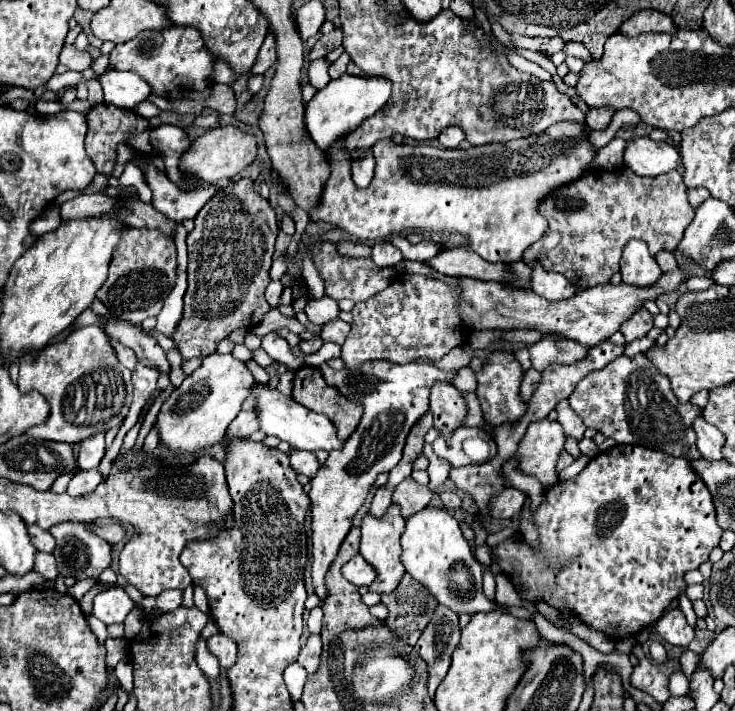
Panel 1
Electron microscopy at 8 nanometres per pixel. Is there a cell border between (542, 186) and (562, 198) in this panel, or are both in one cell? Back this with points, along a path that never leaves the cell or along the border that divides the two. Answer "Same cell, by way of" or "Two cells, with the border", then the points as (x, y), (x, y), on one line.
Two cells, with the border (545, 234), (548, 233), (549, 222), (541, 213), (541, 203), (551, 193), (570, 185), (573, 181), (577, 181), (577, 179), (580, 179), (590, 170)

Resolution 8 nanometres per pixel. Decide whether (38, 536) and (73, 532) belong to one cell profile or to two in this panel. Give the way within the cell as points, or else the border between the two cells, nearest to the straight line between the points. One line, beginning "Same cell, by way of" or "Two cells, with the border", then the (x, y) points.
Two cells, with the border (49, 530), (49, 533), (53, 535), (56, 541), (56, 547), (54, 548), (54, 551), (52, 553)

